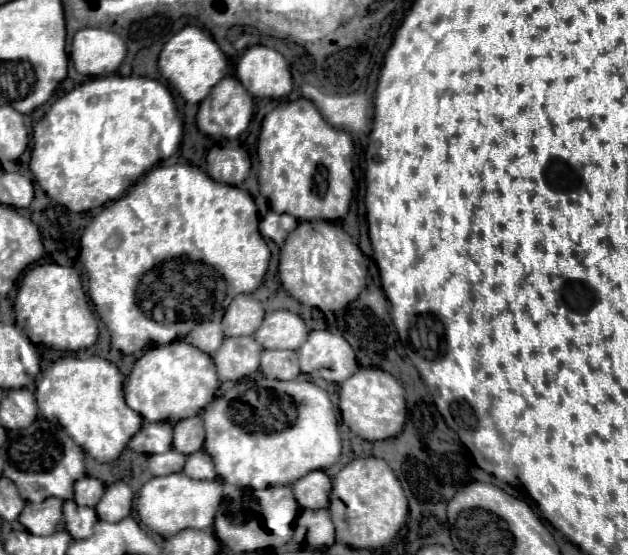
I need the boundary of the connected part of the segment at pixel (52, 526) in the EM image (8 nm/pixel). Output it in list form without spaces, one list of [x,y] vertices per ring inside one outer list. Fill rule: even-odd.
[[[46,498],[40,504],[28,502],[20,514],[20,524],[36,534],[36,536],[48,536],[56,530],[56,524],[62,518],[62,500],[60,498]]]

